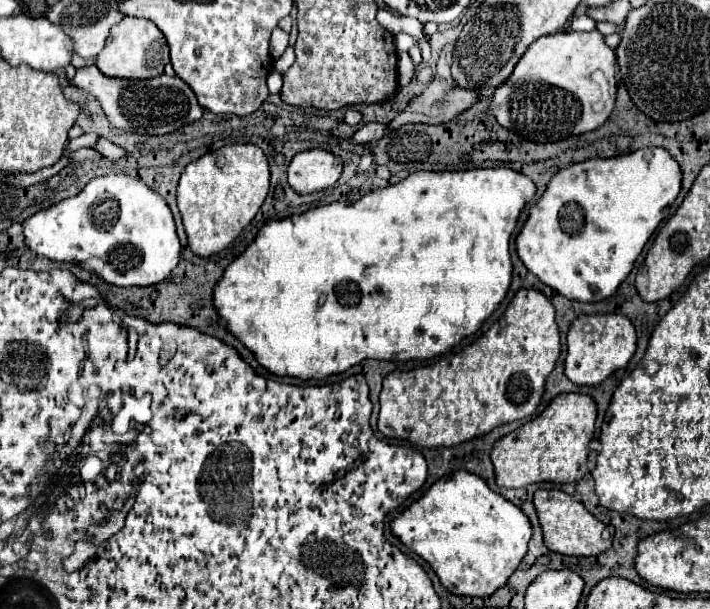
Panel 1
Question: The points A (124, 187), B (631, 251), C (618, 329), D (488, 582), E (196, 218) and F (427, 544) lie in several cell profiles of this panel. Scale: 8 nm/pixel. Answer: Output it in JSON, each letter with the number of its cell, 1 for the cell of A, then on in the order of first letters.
{"A":1,"B":2,"C":3,"D":4,"E":5,"F":4}

